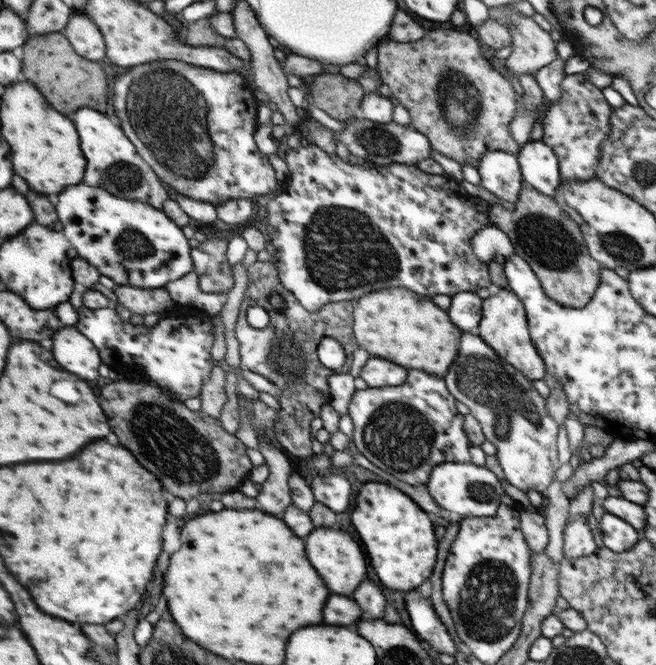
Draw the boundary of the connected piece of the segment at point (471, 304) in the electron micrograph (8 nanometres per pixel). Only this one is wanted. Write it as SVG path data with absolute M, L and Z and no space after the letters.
M458 292L451 297L451 306L447 308L451 312L451 320L455 320L455 328L461 332L467 332L477 326L481 316L481 298L477 298L475 292Z

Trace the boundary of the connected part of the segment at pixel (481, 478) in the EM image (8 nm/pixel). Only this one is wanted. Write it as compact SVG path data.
M457 461L441 463L430 472L425 486L433 502L449 512L459 514L461 518L477 518L477 516L493 516L498 510L499 500L505 493L508 482L499 479L485 466L461 464Z

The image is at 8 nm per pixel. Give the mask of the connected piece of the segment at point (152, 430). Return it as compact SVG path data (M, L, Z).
M115 380L103 388L101 404L103 404L107 416L111 414L109 416L111 428L121 438L121 444L125 448L129 448L135 454L135 458L149 472L153 472L169 492L175 490L175 496L179 496L179 498L191 500L201 492L224 494L236 490L240 483L247 478L249 470L253 466L246 447L235 435L227 433L221 427L218 419L200 410L189 410L183 404L183 400L157 384Z

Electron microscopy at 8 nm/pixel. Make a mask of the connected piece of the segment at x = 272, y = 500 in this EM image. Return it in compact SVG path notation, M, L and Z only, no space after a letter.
M263 432L257 434L258 451L262 454L264 462L268 466L267 479L261 484L257 502L261 512L267 514L281 514L290 502L290 494L287 486L287 478L291 472L289 456L275 448Z

